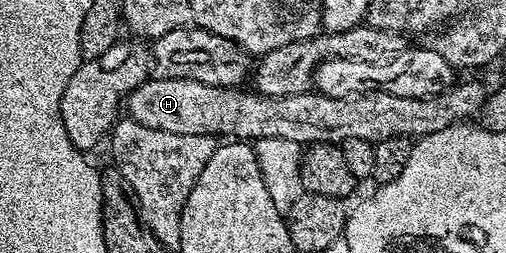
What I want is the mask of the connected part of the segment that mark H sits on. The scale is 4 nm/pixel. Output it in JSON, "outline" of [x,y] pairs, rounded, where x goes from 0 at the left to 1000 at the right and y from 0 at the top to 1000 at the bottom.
{"outline":[[[298,304],[263,348],[249,379],[247,431],[253,458],[271,486],[292,506],[322,510],[324,522],[354,526],[356,534],[457,526],[458,545],[476,557],[506,557],[528,542],[547,538],[575,553],[589,573],[617,573],[640,561],[662,534],[664,553],[680,557],[690,542],[709,542],[747,565],[757,553],[787,542],[830,542],[850,534],[903,490],[921,482],[949,443],[964,375],[964,348],[947,320],[897,324],[864,375],[832,379],[828,387],[789,383],[751,352],[737,360],[692,360],[684,375],[640,375],[628,360],[609,360],[595,372],[563,379],[524,375],[504,352],[480,360],[476,344],[433,344],[421,332],[397,328],[370,308],[316,312]]]}

